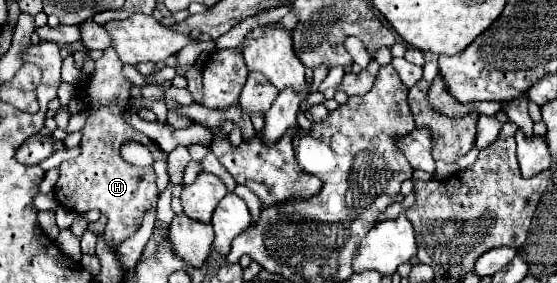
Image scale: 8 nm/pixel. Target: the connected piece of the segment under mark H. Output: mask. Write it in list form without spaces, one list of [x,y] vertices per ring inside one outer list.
[[[107,48],[103,56],[95,62],[95,74],[85,80],[85,104],[91,108],[85,126],[81,128],[81,144],[79,156],[67,160],[59,166],[59,180],[55,184],[57,202],[73,212],[87,212],[97,208],[103,216],[107,216],[107,228],[103,232],[105,244],[117,252],[117,248],[133,236],[141,228],[143,216],[157,204],[159,192],[155,184],[155,172],[151,166],[131,166],[121,158],[121,146],[125,142],[138,142],[151,146],[147,136],[137,132],[125,120],[125,104],[131,96],[131,82],[123,76],[123,62],[113,48]]]

